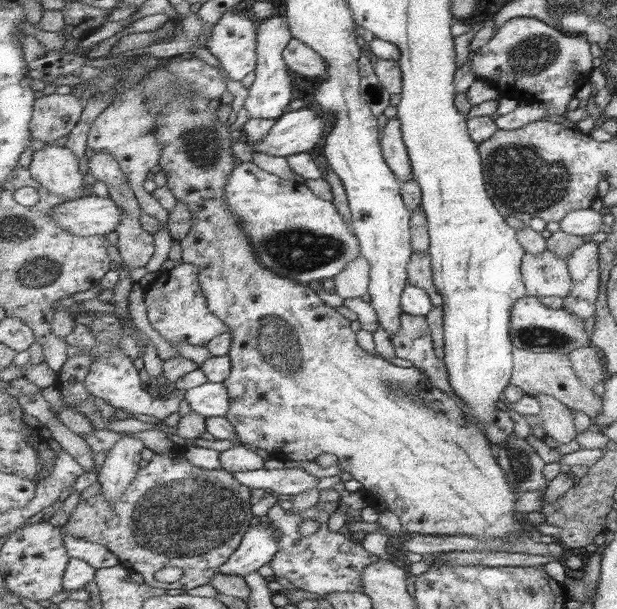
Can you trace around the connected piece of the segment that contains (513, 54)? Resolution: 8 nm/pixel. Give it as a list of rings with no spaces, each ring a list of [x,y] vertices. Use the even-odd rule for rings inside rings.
[[[516,17],[512,20],[506,21],[498,30],[496,36],[488,42],[488,45],[484,45],[482,49],[478,51],[474,51],[474,59],[472,61],[472,68],[474,74],[477,75],[477,78],[482,80],[486,80],[488,84],[492,85],[502,97],[515,98],[517,101],[524,101],[526,103],[530,102],[530,104],[537,104],[544,106],[544,114],[540,114],[540,116],[536,116],[536,114],[510,114],[510,116],[501,116],[496,120],[498,122],[498,128],[502,128],[502,130],[513,131],[519,128],[524,128],[529,122],[537,121],[540,119],[556,119],[556,114],[560,114],[565,110],[568,110],[568,102],[576,96],[576,92],[584,86],[584,84],[588,84],[590,80],[590,72],[592,72],[592,68],[594,68],[594,55],[592,55],[593,44],[588,42],[588,37],[584,34],[580,35],[569,35],[568,33],[562,32],[560,29],[548,24],[546,21],[540,20],[536,17]]]

